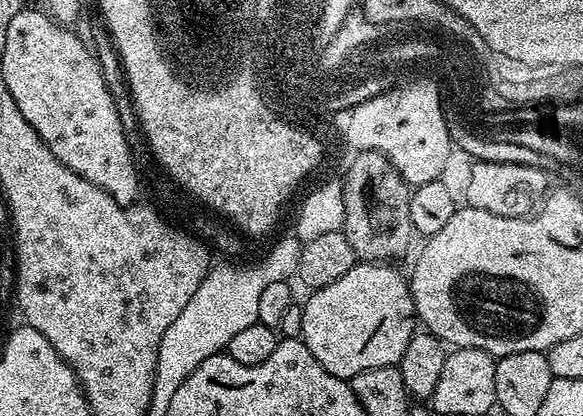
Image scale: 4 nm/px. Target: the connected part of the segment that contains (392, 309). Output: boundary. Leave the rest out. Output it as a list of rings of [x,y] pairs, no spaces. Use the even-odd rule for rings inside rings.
[[[360,262],[352,266],[350,272],[346,272],[346,276],[342,276],[342,280],[334,280],[334,284],[330,284],[321,290],[311,291],[307,296],[308,303],[303,303],[302,309],[304,315],[302,316],[302,328],[300,333],[302,341],[306,344],[306,348],[310,348],[310,352],[314,356],[314,360],[318,360],[318,364],[322,364],[322,368],[326,368],[326,372],[330,372],[334,376],[351,380],[354,376],[358,376],[358,372],[366,372],[366,368],[386,368],[387,366],[394,366],[402,360],[402,352],[406,352],[406,344],[410,344],[414,333],[412,322],[416,318],[416,309],[412,303],[412,287],[409,279],[400,270],[395,270],[395,265],[379,264],[376,262]]]

